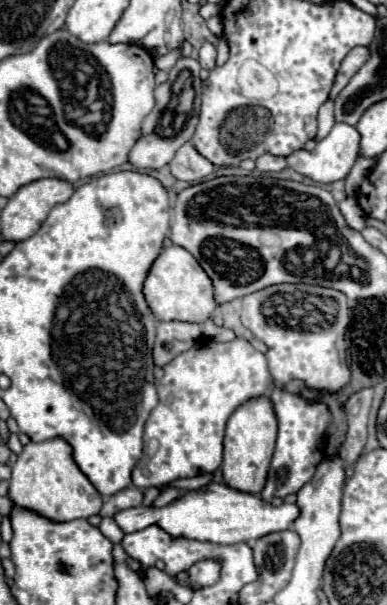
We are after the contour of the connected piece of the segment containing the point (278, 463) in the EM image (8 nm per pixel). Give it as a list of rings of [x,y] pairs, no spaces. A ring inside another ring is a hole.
[[[273,389],[271,401],[279,419],[279,435],[277,435],[277,447],[269,467],[267,483],[259,493],[261,497],[265,497],[265,501],[271,501],[273,497],[285,497],[289,493],[297,493],[313,477],[315,467],[321,459],[319,443],[325,433],[325,427],[329,425],[327,405],[319,401],[307,403],[299,395],[291,395],[283,389]]]

